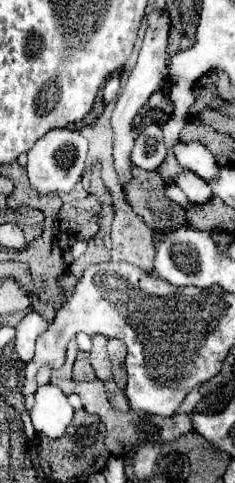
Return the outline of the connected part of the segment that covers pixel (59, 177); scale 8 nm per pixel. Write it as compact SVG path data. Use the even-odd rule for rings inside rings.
M53 128L43 138L39 138L29 152L27 174L31 188L41 196L69 192L85 172L85 156L87 156L87 140L81 132L71 128Z

